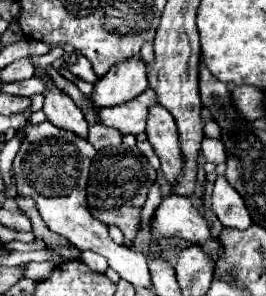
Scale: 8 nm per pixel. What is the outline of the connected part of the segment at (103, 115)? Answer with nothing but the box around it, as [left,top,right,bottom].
[94,89,156,135]

